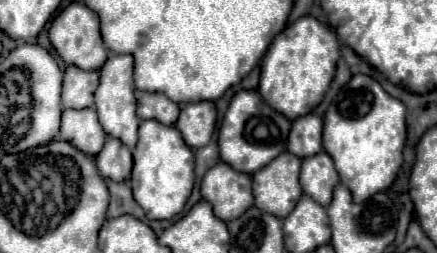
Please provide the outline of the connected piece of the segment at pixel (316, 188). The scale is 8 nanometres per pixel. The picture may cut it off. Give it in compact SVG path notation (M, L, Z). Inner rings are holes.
M326 152L304 158L300 182L304 194L308 194L322 206L328 206L332 202L332 190L338 184L338 172L334 168L332 158Z

